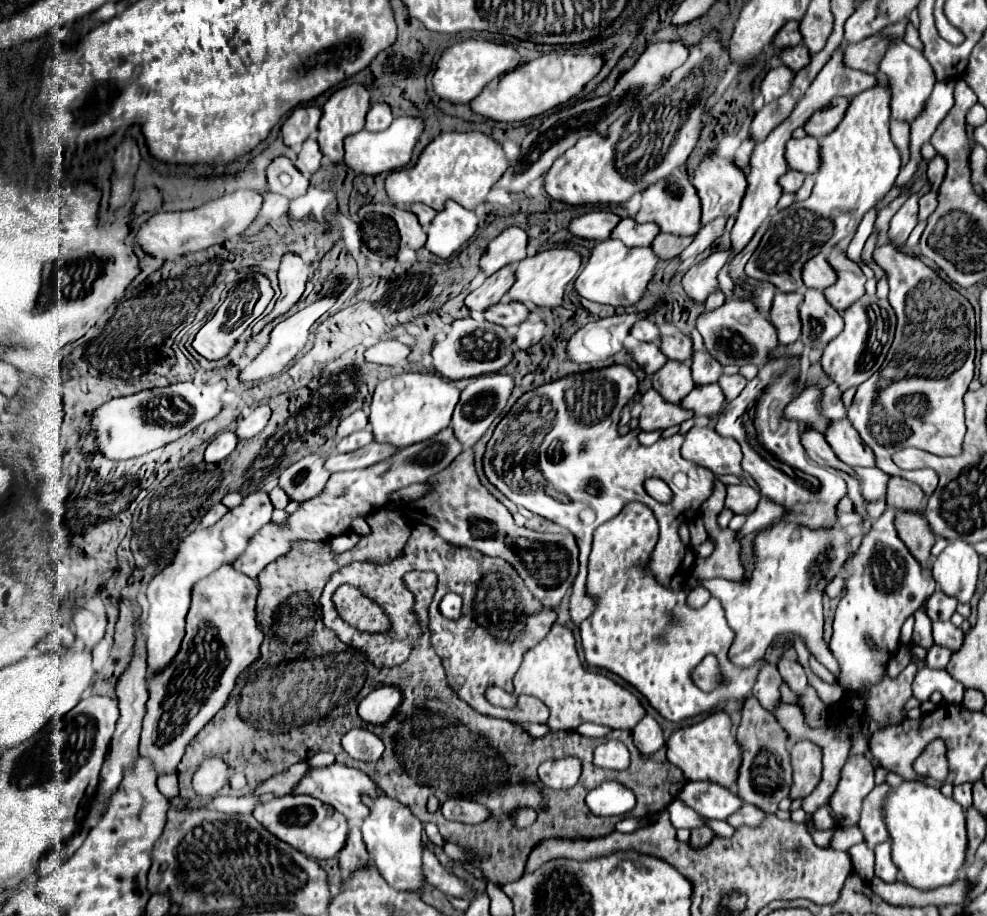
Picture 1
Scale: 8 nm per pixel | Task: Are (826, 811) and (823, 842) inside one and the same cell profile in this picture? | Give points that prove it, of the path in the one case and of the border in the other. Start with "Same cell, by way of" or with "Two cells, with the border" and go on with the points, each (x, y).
Two cells, with the border (810, 817), (811, 819), (813, 819), (813, 823), (815, 823), (815, 825), (819, 827), (819, 829), (830, 829), (837, 826)

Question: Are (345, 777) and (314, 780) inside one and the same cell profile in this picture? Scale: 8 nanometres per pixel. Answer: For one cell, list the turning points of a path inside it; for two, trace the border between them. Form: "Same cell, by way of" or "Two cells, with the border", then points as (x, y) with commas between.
Same cell, by way of (331, 783)

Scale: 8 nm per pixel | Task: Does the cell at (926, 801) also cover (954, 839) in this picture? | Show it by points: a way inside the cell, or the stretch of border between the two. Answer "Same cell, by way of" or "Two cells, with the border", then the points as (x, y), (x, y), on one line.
Same cell, by way of (949, 837)

